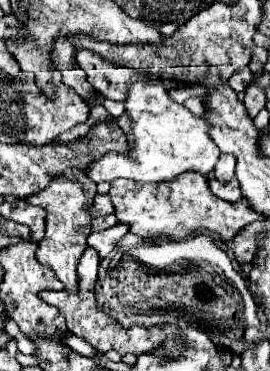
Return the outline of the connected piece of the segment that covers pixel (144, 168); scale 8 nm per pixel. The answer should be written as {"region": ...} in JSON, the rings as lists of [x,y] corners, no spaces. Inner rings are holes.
{"region":[[[152,77],[148,81],[132,83],[128,87],[124,105],[126,115],[132,123],[134,149],[130,149],[128,153],[110,151],[96,159],[86,171],[86,175],[94,183],[114,181],[118,177],[144,183],[158,183],[170,181],[186,171],[198,171],[202,175],[208,175],[214,169],[220,157],[220,149],[214,145],[214,141],[210,141],[210,135],[206,133],[206,121],[202,117],[196,119],[184,105],[172,101],[166,87],[162,85],[162,79]]]}

